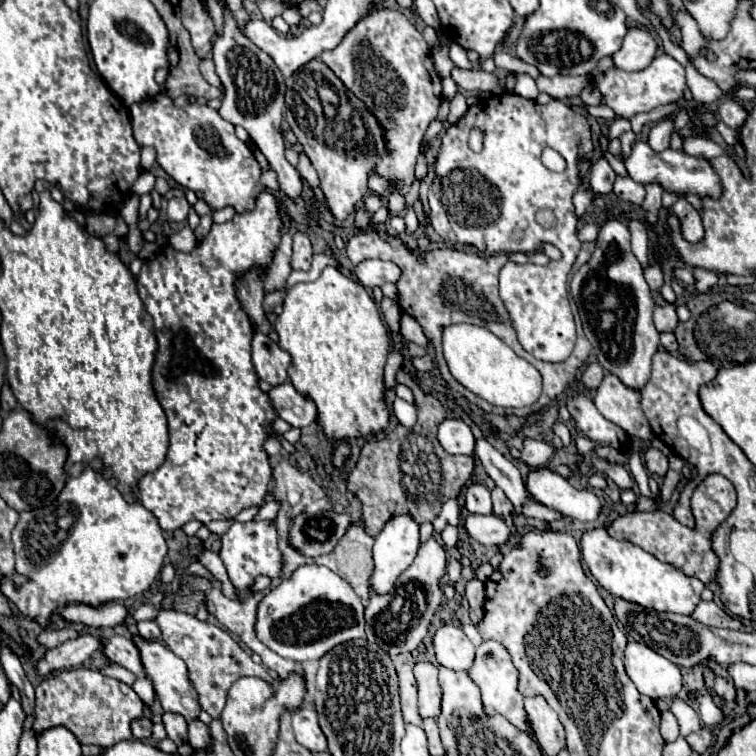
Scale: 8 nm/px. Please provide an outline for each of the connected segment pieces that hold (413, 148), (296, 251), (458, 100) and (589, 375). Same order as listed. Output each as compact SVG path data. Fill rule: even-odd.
M371 8L337 48L323 52L319 58L375 114L385 130L385 152L375 164L373 174L387 178L395 190L413 184L413 168L421 152L423 132L437 118L441 104L441 78L435 72L431 50L421 32L397 10Z
M295 232L293 234L293 258L291 258L293 270L309 270L311 258L313 258L313 248L311 248L307 234Z
M457 94L453 100L451 100L451 112L449 112L449 124L455 124L463 114L465 114L465 110L467 110L469 106L467 106L467 102L465 102L465 98L461 96L461 94Z
M593 362L593 364L589 364L589 366L585 368L581 382L585 384L585 388L589 388L589 390L595 390L595 388L601 384L603 376L605 376L603 368L601 368L597 362Z

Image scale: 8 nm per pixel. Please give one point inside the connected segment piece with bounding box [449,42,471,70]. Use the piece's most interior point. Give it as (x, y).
(457, 54)

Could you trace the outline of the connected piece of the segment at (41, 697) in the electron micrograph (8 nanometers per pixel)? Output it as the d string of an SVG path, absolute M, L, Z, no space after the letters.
M77 668L47 676L35 688L35 734L41 734L51 726L67 726L81 744L109 748L119 740L133 738L129 724L141 716L143 702L133 688L95 670Z

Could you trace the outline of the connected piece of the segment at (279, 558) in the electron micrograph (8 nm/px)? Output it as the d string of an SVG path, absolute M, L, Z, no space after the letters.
M233 522L231 528L221 534L221 550L219 556L227 568L229 580L235 588L247 588L255 582L257 576L279 578L283 570L283 554L279 550L279 534L273 522Z

